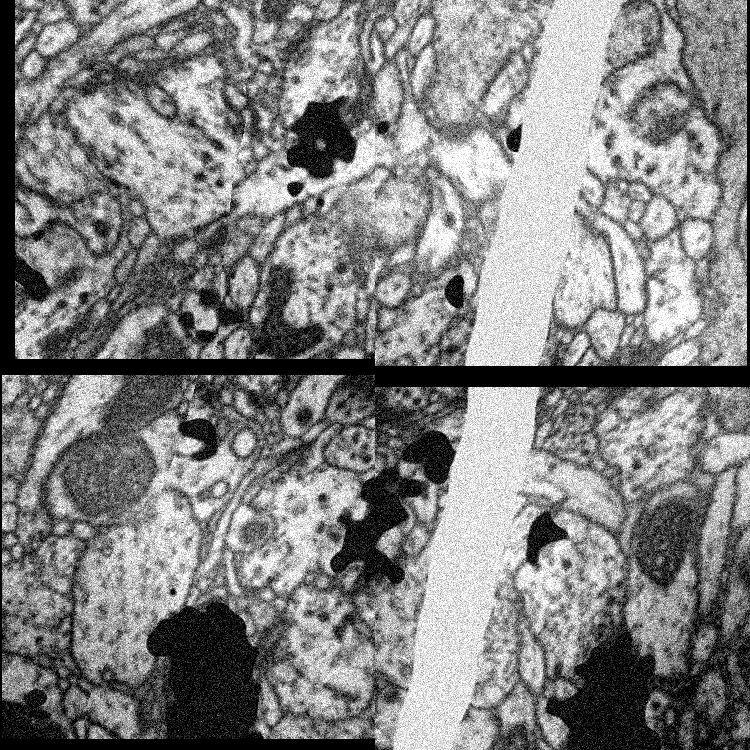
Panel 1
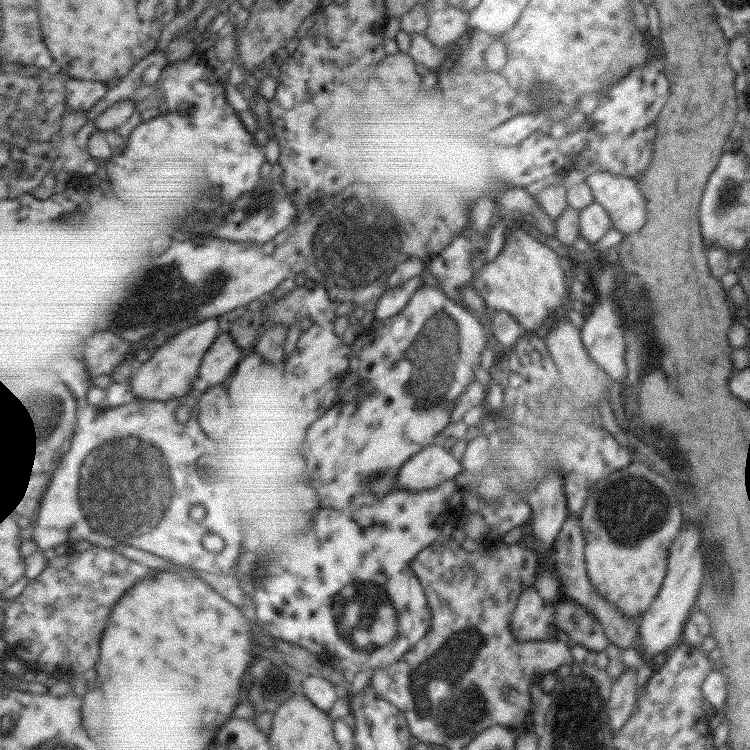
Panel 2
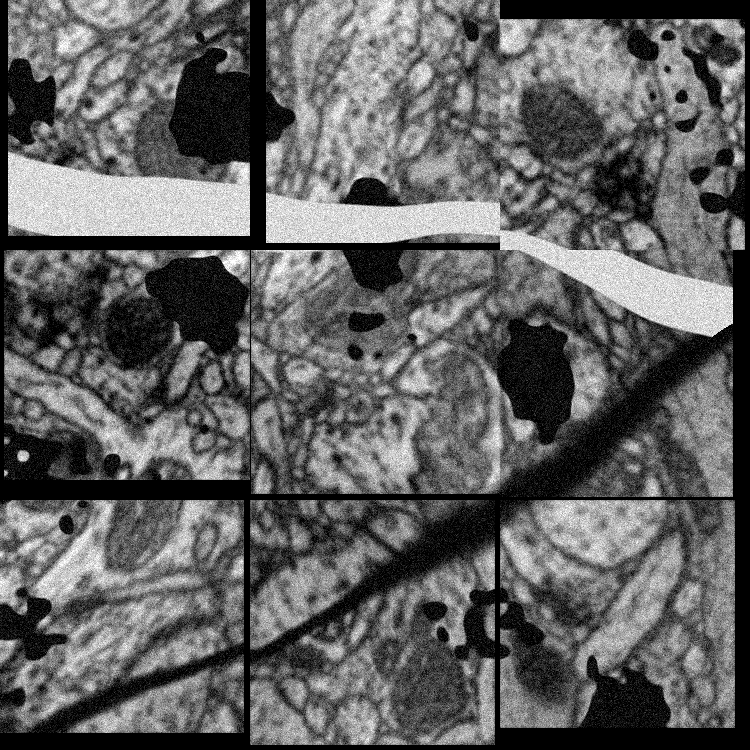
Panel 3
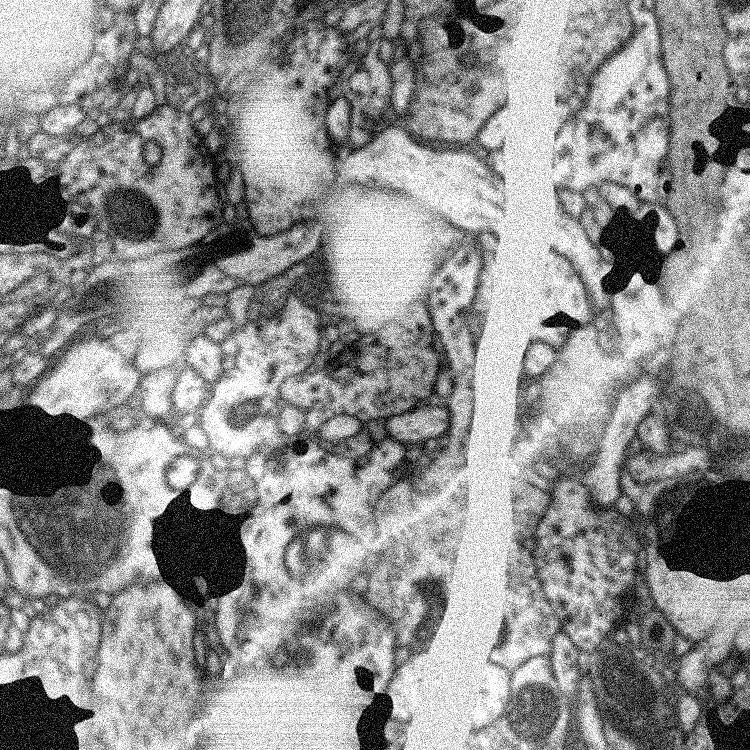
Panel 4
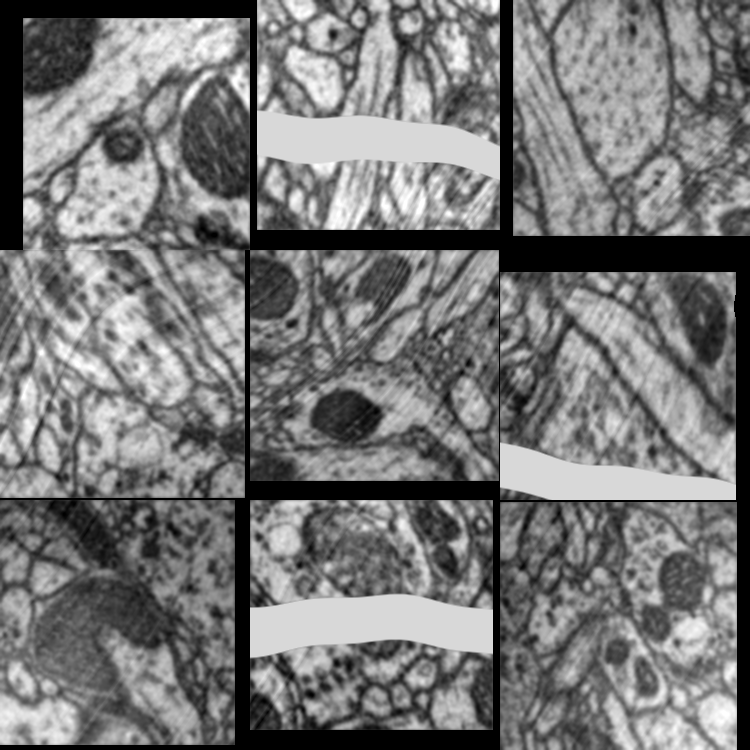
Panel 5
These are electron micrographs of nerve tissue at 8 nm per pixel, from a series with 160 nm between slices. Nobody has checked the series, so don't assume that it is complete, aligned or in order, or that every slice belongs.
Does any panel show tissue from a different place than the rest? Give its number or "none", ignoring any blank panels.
none

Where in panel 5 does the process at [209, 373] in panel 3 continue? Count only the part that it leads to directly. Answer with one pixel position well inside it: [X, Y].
[47, 578]

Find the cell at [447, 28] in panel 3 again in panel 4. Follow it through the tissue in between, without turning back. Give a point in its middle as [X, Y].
[371, 94]

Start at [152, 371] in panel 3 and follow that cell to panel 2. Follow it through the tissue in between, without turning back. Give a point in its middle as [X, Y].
[101, 353]

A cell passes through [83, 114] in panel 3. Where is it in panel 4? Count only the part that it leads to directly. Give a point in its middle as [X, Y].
[46, 147]

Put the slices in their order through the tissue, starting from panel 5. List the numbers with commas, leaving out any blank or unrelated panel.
5, 1, 4, 2, 3

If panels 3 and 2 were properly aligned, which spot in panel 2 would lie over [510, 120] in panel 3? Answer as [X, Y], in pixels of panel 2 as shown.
[492, 106]

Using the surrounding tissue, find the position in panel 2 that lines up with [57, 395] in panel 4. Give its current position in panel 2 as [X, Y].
[133, 387]

